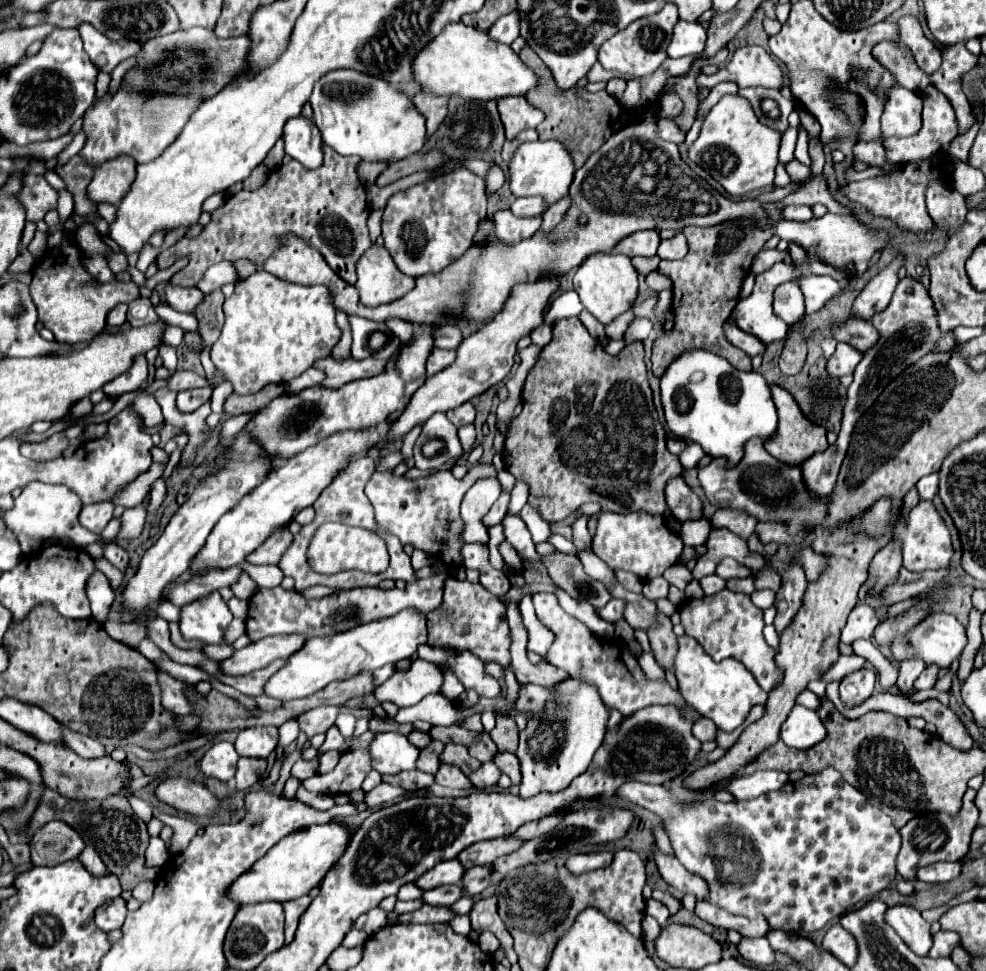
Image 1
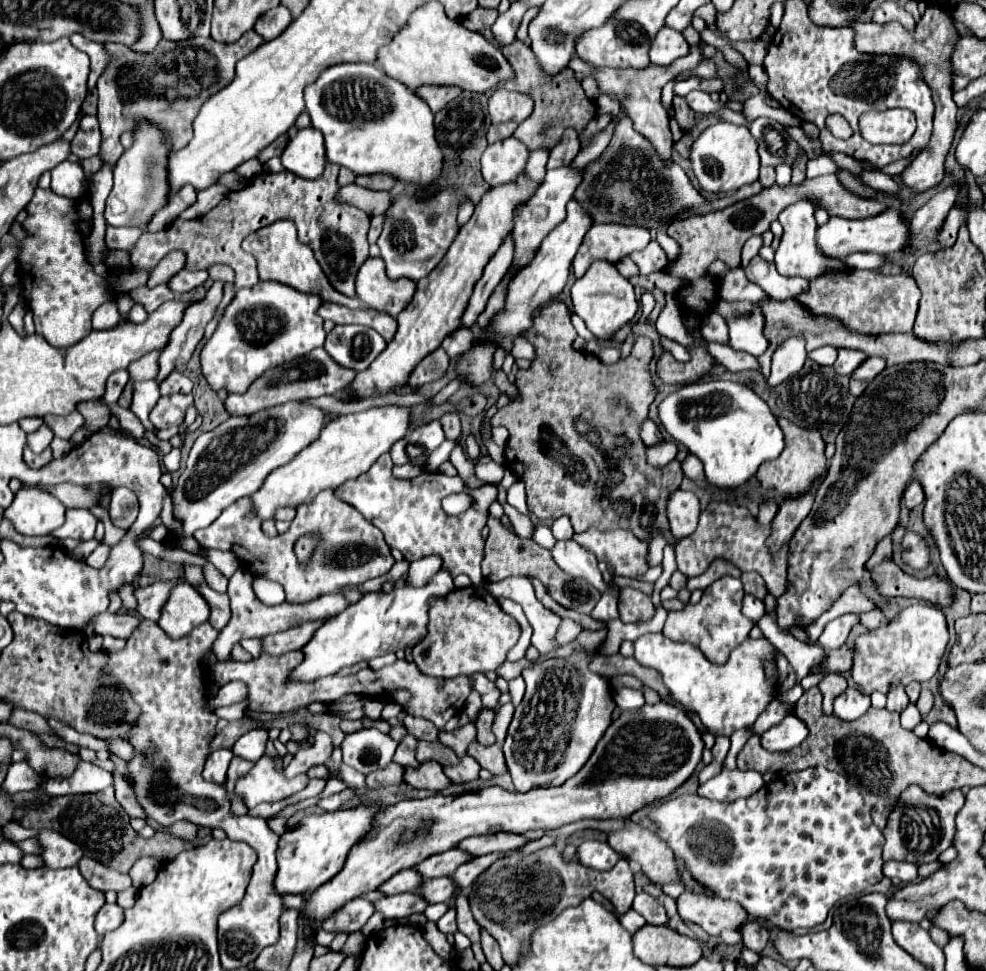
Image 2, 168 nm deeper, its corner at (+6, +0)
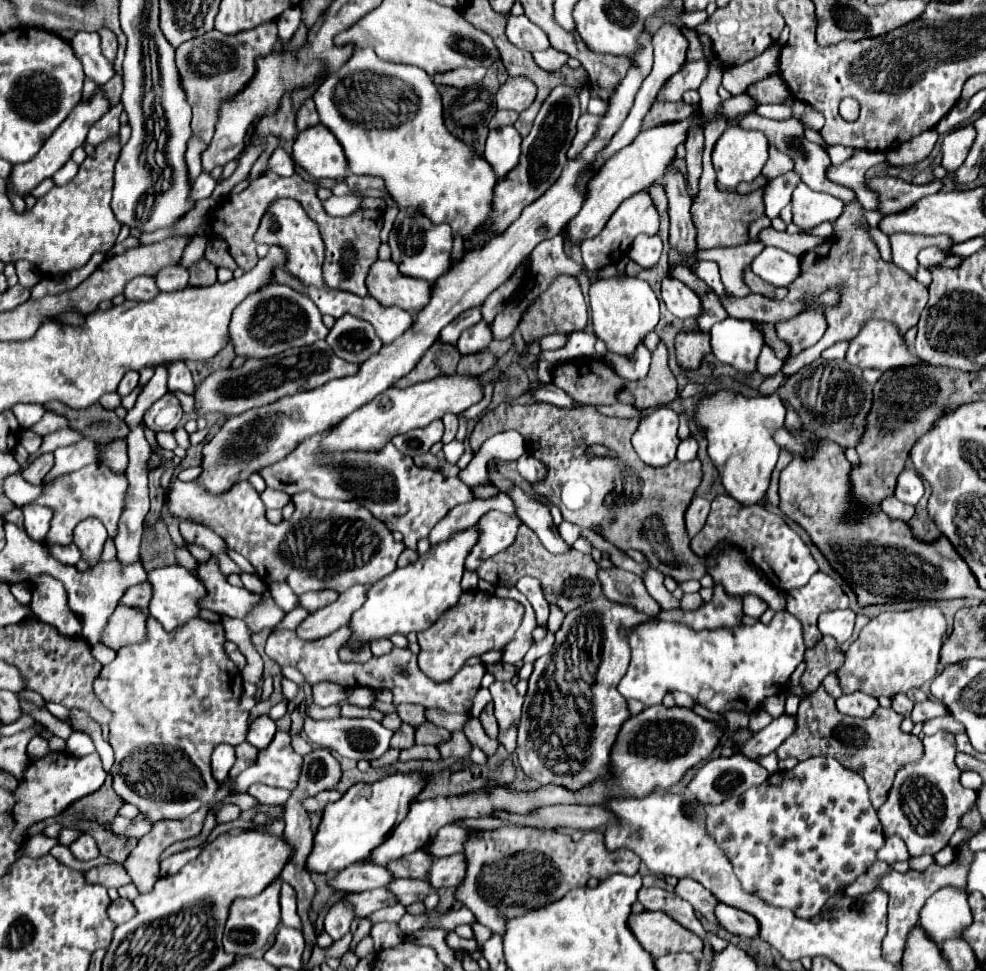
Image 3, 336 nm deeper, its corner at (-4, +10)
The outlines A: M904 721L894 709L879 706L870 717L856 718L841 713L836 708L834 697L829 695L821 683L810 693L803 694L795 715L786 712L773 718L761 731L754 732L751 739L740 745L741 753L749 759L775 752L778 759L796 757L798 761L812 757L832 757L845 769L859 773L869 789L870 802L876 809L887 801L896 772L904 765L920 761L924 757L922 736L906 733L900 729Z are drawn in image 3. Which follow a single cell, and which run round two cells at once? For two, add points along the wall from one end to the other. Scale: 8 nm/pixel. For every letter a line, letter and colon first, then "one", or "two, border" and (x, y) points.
A: two, border (795, 715), (795, 729), (775, 751)

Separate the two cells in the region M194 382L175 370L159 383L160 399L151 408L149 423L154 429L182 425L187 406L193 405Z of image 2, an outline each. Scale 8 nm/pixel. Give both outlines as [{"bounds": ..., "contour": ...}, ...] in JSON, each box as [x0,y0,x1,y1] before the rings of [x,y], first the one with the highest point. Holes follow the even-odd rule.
[{"bounds":[159,370,194,396],"contour":[[[175,370],[159,383],[159,392],[160,396],[168,396],[172,394],[184,394],[189,395],[193,392],[194,382],[191,381],[188,377],[179,373]]]},{"bounds":[149,394,193,429],"contour":[[[172,394],[161,396],[158,402],[151,408],[149,423],[154,429],[167,429],[182,425],[187,406],[193,405],[193,395]]]}]

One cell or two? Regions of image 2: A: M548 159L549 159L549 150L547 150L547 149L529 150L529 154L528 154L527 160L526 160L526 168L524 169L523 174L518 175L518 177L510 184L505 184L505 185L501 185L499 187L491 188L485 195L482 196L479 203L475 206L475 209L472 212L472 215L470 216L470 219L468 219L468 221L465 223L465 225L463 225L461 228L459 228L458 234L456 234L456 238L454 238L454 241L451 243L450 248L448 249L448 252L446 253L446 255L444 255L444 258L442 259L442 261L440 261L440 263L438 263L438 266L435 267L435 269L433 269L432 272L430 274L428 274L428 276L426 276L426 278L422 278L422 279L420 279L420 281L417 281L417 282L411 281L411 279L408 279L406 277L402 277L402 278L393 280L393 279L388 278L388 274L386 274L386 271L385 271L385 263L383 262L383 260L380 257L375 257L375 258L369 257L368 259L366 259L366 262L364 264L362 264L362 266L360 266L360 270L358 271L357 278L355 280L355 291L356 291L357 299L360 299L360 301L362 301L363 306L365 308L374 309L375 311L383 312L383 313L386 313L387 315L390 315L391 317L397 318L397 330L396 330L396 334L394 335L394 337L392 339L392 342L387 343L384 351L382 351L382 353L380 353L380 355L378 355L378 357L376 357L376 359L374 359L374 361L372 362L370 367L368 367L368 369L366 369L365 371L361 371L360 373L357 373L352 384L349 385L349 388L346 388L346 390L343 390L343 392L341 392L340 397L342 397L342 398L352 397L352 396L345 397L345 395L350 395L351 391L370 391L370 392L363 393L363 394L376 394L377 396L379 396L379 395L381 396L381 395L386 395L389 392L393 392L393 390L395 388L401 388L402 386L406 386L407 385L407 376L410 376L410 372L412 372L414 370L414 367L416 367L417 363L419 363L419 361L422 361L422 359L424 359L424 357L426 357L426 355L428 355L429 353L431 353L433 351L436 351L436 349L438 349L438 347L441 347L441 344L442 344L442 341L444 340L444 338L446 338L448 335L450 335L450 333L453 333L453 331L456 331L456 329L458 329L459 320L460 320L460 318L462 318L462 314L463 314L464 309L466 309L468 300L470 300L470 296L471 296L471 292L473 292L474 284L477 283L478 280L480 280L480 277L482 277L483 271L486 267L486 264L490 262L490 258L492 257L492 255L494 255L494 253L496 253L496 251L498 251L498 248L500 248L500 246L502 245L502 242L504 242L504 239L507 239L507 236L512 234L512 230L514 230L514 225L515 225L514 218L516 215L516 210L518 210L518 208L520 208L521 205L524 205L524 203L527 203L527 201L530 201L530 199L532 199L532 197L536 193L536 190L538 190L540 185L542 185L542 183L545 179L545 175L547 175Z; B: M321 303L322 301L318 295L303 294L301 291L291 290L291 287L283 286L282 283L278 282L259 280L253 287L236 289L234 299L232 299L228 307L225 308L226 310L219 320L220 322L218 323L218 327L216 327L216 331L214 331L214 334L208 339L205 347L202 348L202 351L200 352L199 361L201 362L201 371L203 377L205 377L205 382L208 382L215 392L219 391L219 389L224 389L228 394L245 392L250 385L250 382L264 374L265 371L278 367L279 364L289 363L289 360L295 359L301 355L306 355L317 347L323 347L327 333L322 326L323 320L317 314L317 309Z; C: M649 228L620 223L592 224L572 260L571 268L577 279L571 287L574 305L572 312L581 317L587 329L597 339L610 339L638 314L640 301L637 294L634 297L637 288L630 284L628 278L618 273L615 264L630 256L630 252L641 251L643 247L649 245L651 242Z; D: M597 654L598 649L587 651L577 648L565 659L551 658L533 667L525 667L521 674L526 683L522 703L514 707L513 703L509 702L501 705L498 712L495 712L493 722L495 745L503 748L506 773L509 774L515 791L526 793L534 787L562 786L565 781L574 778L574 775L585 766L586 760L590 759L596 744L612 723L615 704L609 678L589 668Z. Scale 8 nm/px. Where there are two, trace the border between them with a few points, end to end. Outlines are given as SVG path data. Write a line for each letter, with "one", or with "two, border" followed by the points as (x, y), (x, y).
A: two, border (417, 282), (411, 299), (397, 317)
B: one
C: two, border (614, 264), (604, 260), (595, 261), (578, 279)
D: two, border (515, 707), (503, 740), (503, 747)

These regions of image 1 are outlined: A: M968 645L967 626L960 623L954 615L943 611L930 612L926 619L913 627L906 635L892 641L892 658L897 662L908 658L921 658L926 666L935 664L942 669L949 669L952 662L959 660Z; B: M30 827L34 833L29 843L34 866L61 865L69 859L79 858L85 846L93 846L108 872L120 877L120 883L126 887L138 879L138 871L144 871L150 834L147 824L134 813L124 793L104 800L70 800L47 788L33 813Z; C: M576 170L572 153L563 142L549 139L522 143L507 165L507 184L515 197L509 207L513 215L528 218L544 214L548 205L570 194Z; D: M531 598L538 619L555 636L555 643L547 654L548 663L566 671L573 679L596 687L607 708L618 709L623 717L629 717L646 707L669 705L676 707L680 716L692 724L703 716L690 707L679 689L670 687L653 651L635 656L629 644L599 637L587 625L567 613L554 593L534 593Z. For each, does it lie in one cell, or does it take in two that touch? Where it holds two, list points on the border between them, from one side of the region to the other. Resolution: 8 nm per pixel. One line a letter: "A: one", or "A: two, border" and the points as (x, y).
A: one
B: two, border (33, 832), (49, 820), (65, 821), (77, 832), (85, 845)
C: two, border (515, 198), (536, 195), (547, 205)
D: two, border (637, 656), (637, 662), (647, 676), (650, 678), (664, 677)

